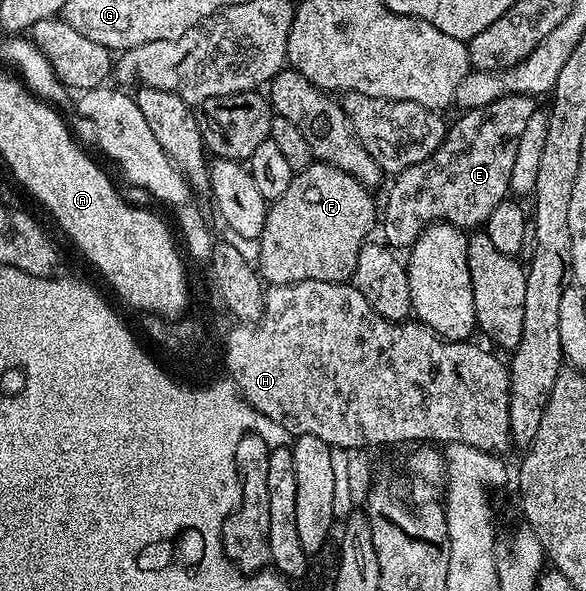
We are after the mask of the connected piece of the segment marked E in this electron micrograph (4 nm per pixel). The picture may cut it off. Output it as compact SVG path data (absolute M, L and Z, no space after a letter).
M504 96L482 108L470 108L460 113L457 121L448 125L445 141L423 162L407 166L407 170L392 177L389 197L383 200L383 219L379 228L385 231L384 243L394 250L405 250L416 242L419 234L429 225L438 222L454 224L462 230L480 229L491 218L491 210L510 195L511 169L515 163L515 150L519 138L535 110L531 96Z

